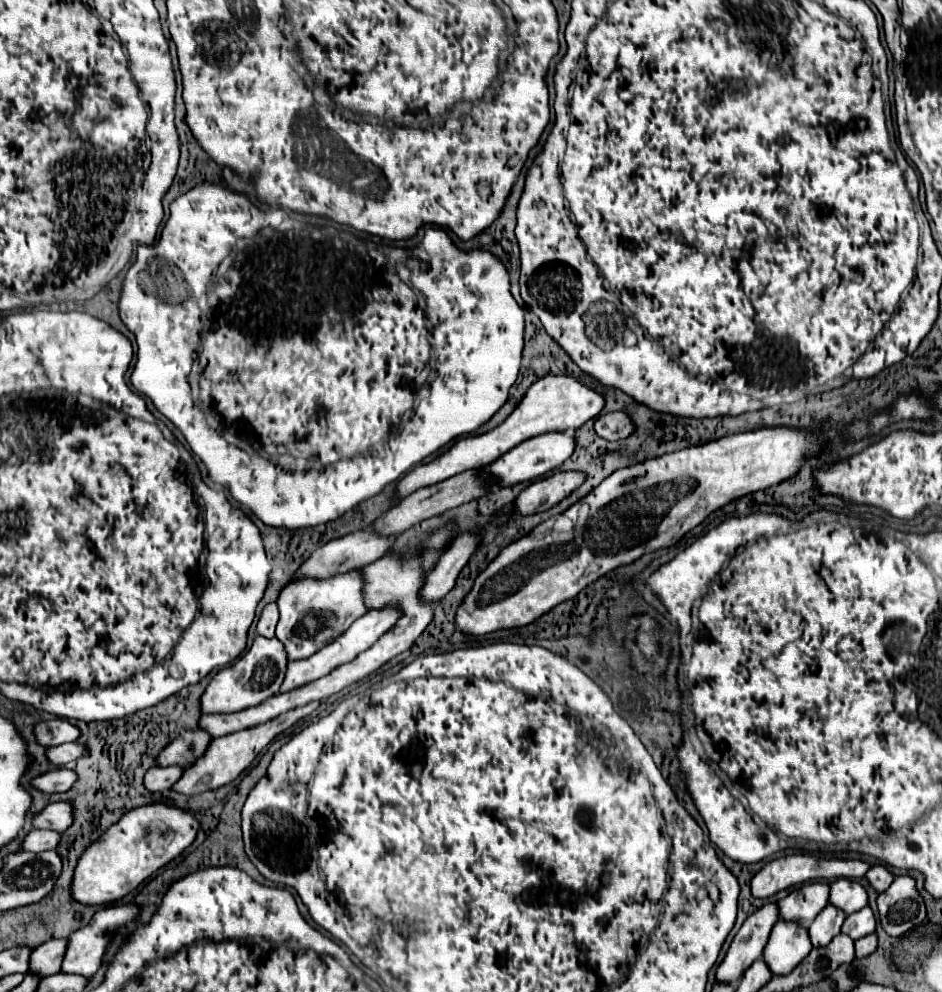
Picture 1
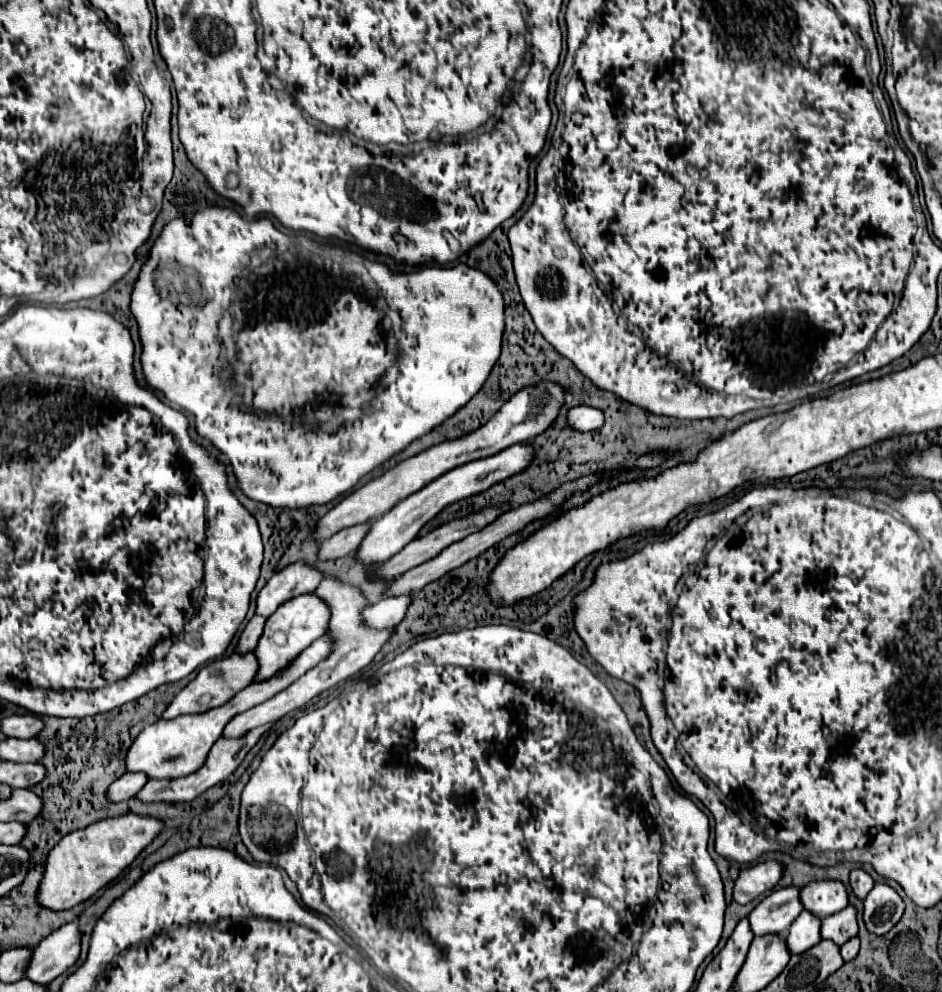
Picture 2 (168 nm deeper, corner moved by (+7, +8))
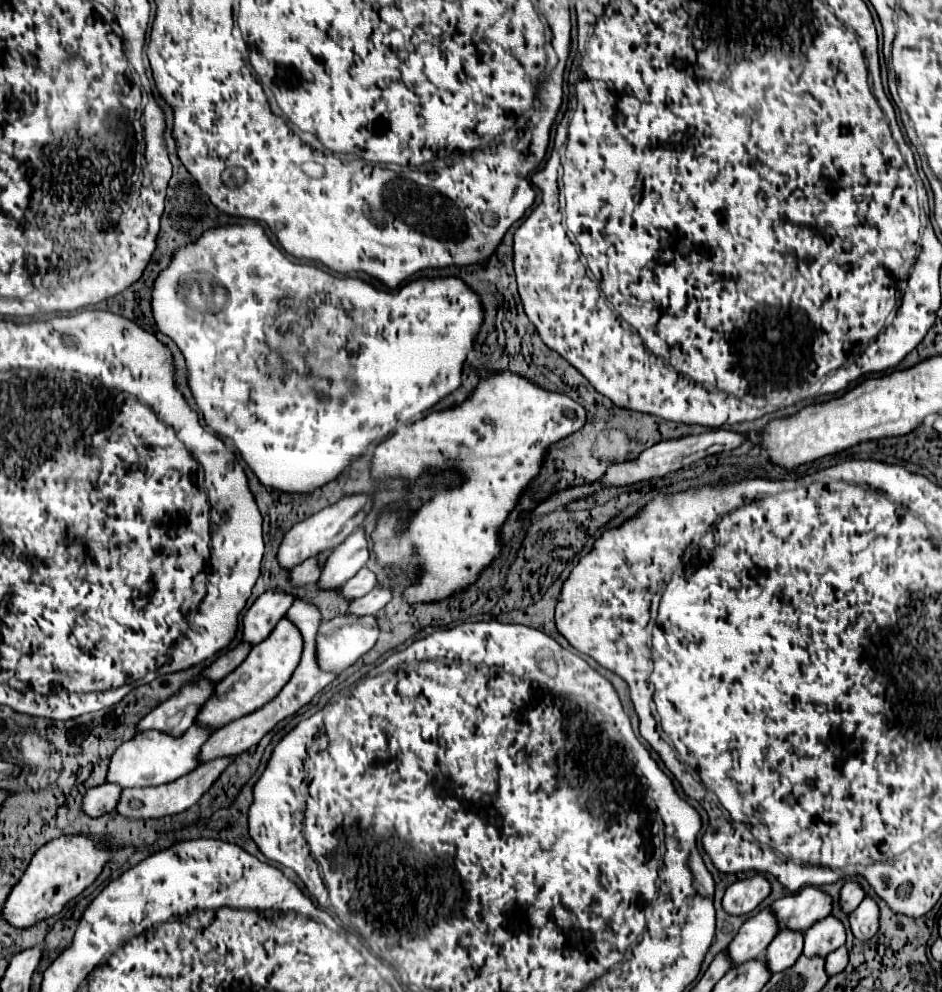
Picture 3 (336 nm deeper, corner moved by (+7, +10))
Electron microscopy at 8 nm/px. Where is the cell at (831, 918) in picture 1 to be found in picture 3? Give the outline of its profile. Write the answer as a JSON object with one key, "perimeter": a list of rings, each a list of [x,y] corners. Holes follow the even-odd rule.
{"perimeter":[[[797,931],[777,933],[765,953],[765,963],[769,973],[779,973],[793,967],[801,955],[801,947],[803,947],[803,933]]]}

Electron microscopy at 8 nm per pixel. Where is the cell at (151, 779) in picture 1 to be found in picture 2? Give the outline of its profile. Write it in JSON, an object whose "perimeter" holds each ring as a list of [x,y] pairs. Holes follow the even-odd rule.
{"perimeter":[[[125,773],[123,777],[119,777],[111,787],[109,787],[109,799],[111,801],[125,801],[135,797],[143,785],[149,781],[149,777],[145,773]]]}

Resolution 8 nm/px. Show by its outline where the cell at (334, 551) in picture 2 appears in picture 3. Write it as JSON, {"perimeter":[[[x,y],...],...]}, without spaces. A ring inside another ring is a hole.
{"perimeter":[[[317,555],[317,557],[307,559],[305,563],[297,565],[297,567],[289,573],[291,585],[303,587],[303,585],[315,583],[315,581],[317,581],[317,575],[319,575],[319,571],[321,571],[321,563],[325,561],[325,557],[327,557],[327,555]]]}

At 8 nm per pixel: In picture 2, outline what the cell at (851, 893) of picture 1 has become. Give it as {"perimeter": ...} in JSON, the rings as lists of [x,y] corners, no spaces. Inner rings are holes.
{"perimeter":[[[825,879],[825,881],[813,881],[807,887],[803,887],[801,899],[805,909],[823,919],[845,909],[849,903],[849,893],[841,881]]]}

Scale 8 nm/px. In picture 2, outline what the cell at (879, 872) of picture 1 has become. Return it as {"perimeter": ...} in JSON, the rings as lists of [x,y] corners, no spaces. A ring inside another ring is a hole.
{"perimeter":[[[853,869],[851,871],[851,889],[859,899],[863,899],[873,889],[873,885],[875,885],[875,881],[865,869]]]}

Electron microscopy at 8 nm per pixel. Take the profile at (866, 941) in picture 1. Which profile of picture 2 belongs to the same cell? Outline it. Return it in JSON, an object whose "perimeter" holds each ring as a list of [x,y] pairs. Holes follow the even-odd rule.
{"perimeter":[[[853,937],[841,945],[841,957],[845,961],[851,961],[853,957],[857,957],[857,953],[859,953],[859,937]]]}

